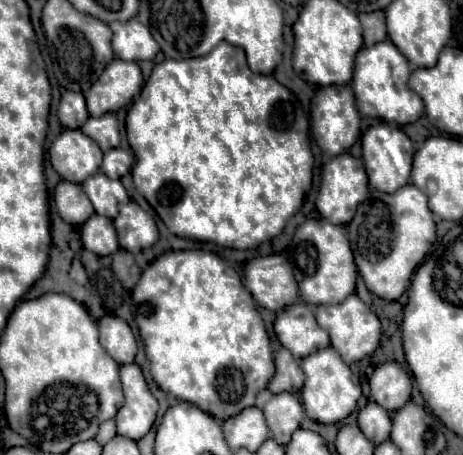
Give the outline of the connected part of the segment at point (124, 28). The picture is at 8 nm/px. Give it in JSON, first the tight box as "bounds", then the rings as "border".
{"bounds":[110,19,160,61],"border":[[[130,19],[128,23],[110,23],[110,29],[112,29],[112,49],[118,59],[144,61],[152,59],[160,51],[148,27],[144,27],[136,19]]]}

